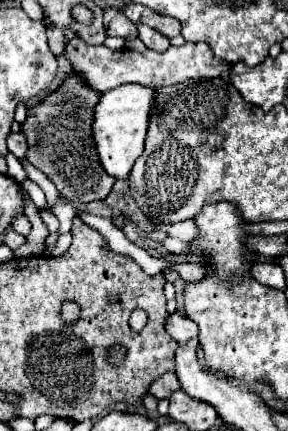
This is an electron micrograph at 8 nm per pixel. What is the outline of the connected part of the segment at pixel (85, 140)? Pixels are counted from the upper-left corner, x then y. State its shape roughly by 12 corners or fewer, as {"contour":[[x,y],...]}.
{"contour":[[79,73],[27,109],[27,161],[73,203],[115,183],[93,139]]}

